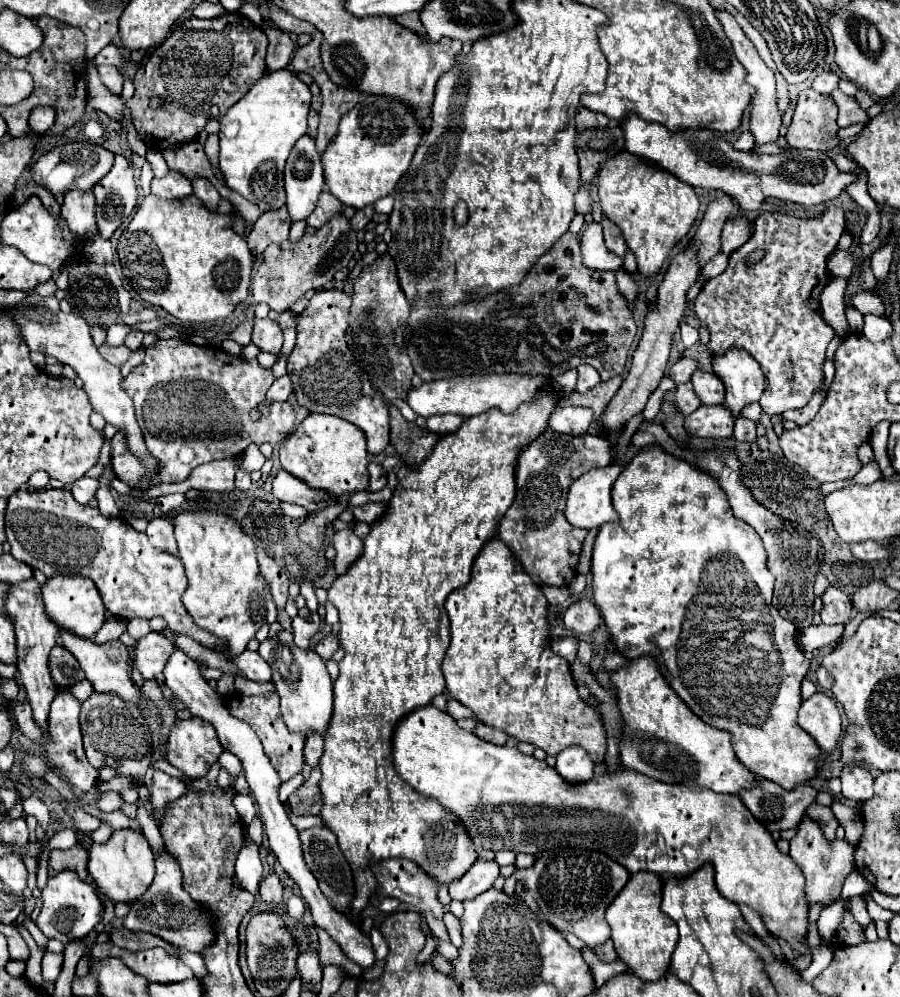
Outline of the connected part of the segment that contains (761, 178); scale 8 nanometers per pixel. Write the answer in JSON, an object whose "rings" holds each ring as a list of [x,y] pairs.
{"rings":[[[630,114],[624,120],[622,128],[626,138],[626,150],[630,154],[654,160],[658,166],[672,172],[690,186],[722,190],[730,194],[734,200],[738,200],[746,212],[756,210],[760,202],[764,202],[766,198],[780,198],[802,206],[824,204],[828,200],[838,198],[848,184],[858,180],[856,174],[838,170],[838,166],[826,152],[796,148],[790,148],[778,156],[738,152],[722,136],[716,136],[710,130],[704,132],[698,128],[668,132],[660,124],[644,122],[634,114]]]}

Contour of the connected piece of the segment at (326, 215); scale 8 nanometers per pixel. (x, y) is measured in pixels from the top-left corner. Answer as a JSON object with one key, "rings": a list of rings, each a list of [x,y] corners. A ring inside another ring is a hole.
{"rings":[[[322,190],[318,206],[308,216],[306,224],[312,228],[322,228],[324,224],[328,224],[328,220],[332,220],[332,216],[340,216],[342,212],[344,212],[344,206],[340,204],[340,200],[336,200],[328,190]]]}

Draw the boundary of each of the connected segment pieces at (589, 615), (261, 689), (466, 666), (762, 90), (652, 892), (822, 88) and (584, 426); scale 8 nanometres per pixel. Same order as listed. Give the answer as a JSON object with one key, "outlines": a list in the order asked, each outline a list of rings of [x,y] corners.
{"outlines":[[[[580,600],[564,612],[564,626],[576,636],[590,634],[600,624],[600,612],[590,600]]],[[[237,676],[234,681],[234,687],[237,693],[250,696],[257,694],[266,694],[268,692],[275,691],[273,681],[267,684],[267,688],[263,684],[258,684],[254,681],[247,679],[244,676]]],[[[494,538],[490,540],[472,566],[470,582],[454,590],[446,598],[446,612],[450,618],[450,648],[442,662],[442,672],[446,678],[446,688],[452,698],[470,708],[478,722],[492,728],[504,730],[510,738],[518,742],[528,742],[542,748],[548,756],[556,756],[566,746],[582,746],[594,762],[604,762],[606,736],[600,722],[600,714],[594,712],[578,696],[576,684],[570,674],[570,664],[566,658],[556,656],[550,650],[548,622],[546,622],[546,598],[522,566],[514,560],[508,548]]],[[[716,10],[716,18],[718,22],[722,24],[724,28],[724,34],[728,36],[728,40],[732,42],[732,48],[734,48],[734,54],[736,58],[740,60],[740,64],[748,70],[748,76],[746,76],[746,82],[752,84],[756,88],[756,96],[752,98],[752,112],[750,112],[750,132],[754,134],[756,138],[756,144],[764,144],[764,142],[772,142],[778,138],[778,130],[782,126],[782,120],[780,120],[780,112],[776,108],[776,78],[774,78],[774,72],[764,64],[764,60],[758,56],[754,44],[750,42],[750,38],[744,34],[744,30],[740,28],[740,24],[734,20],[734,16],[726,10]]],[[[650,872],[632,874],[628,884],[620,890],[620,896],[608,906],[606,920],[610,924],[610,938],[618,952],[618,958],[642,980],[658,980],[668,972],[670,956],[676,946],[676,926],[660,912],[662,878]]],[[[820,72],[820,74],[814,78],[812,88],[814,88],[818,94],[830,94],[834,88],[838,88],[838,82],[840,82],[840,78],[838,78],[834,72]]],[[[558,406],[550,416],[550,428],[560,434],[580,436],[588,432],[592,422],[592,410],[582,406]]]]}

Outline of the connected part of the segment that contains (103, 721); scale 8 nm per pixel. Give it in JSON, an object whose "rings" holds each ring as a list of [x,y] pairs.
{"rings":[[[92,692],[88,700],[82,702],[80,728],[84,736],[86,758],[94,768],[114,768],[116,776],[134,780],[138,786],[144,784],[144,776],[154,762],[152,738],[148,728],[148,718],[134,704],[124,704],[114,692]]]}

